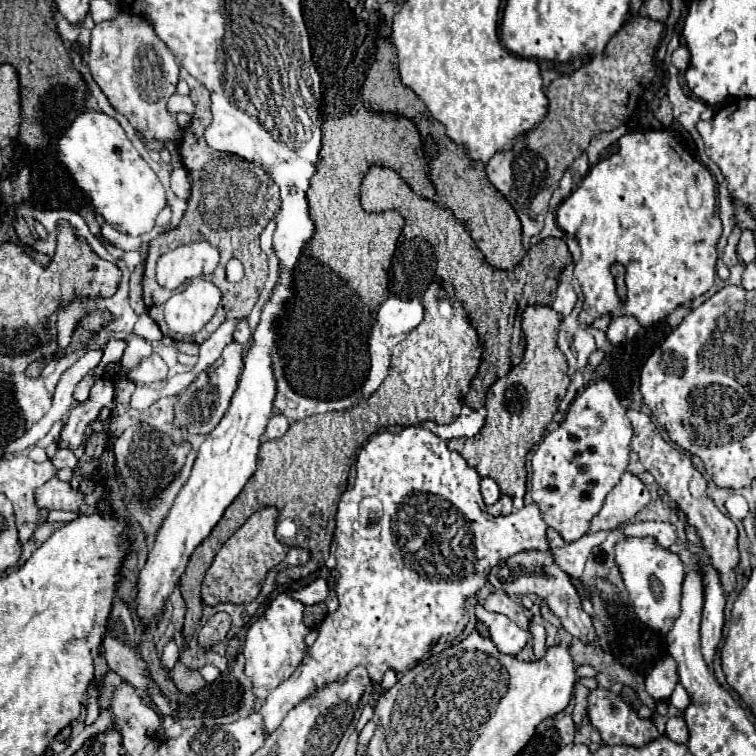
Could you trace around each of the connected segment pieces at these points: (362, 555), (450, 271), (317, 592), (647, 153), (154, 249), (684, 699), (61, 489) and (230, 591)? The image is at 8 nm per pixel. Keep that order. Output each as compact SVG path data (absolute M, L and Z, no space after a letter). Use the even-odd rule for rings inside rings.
M406 426L400 432L390 432L390 430L382 430L378 434L374 434L360 450L358 458L356 458L356 482L352 488L348 488L338 504L338 514L336 514L336 530L334 530L334 538L336 538L336 570L338 570L338 580L336 580L336 594L338 594L338 602L340 608L336 612L330 612L324 622L318 628L318 638L316 642L310 646L304 662L296 668L296 672L292 674L292 678L288 678L286 682L282 682L276 690L272 690L272 694L266 698L262 716L264 716L264 730L266 734L270 734L272 730L276 730L276 726L280 726L282 718L286 716L286 712L290 712L298 702L306 700L308 696L312 696L316 690L324 688L330 682L342 682L346 678L346 674L350 670L354 670L358 664L364 664L368 668L368 674L372 678L372 682L382 682L382 676L388 668L392 668L394 672L404 672L408 670L412 664L418 664L420 660L424 660L430 652L430 648L438 642L448 642L454 640L466 626L468 622L468 610L466 610L466 600L470 596L474 596L486 582L488 582L488 572L492 566L496 566L498 562L524 552L524 550L548 550L548 540L546 540L546 530L548 526L544 526L544 520L540 518L540 510L536 504L524 506L522 510L516 510L504 518L494 518L486 512L486 506L482 502L480 496L480 486L478 486L478 472L472 470L466 460L450 450L446 446L444 440L440 440L434 432L422 428L422 426Z
M368 168L360 188L360 202L366 212L397 210L404 218L404 230L398 238L394 258L388 270L388 290L396 298L420 298L436 276L454 286L456 298L460 298L464 310L468 312L470 324L478 332L484 350L478 374L472 380L470 392L464 398L464 402L472 410L480 410L484 406L484 396L492 382L508 374L508 370L518 365L524 354L526 342L521 330L521 314L524 308L540 304L548 306L554 300L558 274L572 262L566 242L560 238L546 238L534 244L515 269L498 270L484 260L482 252L478 250L466 228L454 218L448 208L416 196L392 168Z
M318 578L314 582L310 582L308 586L302 586L298 590L288 590L286 592L290 598L300 600L302 604L318 604L324 602L328 596L328 584L324 578Z
M670 130L629 131L620 138L618 152L596 162L580 186L560 204L560 210L556 212L558 226L576 236L581 250L574 276L584 294L584 306L578 314L582 326L590 326L596 318L610 314L634 316L644 328L650 328L678 306L690 304L712 288L712 272L716 278L718 258L716 244L722 234L722 222L716 216L716 182L702 162L698 162L684 146L682 150L678 148L680 146ZM614 262L626 266L628 298L624 304L618 300L616 282L610 274Z
M198 86L190 92L192 102L196 104L196 114L192 118L192 124L184 130L184 138L180 142L180 154L184 160L184 168L190 174L192 180L192 194L188 198L188 210L182 218L182 222L168 230L158 234L150 242L150 252L146 258L146 270L144 270L144 302L150 312L150 316L158 322L164 336L174 336L180 340L180 336L172 334L164 322L164 302L170 298L170 292L164 292L156 282L156 262L162 254L174 250L180 244L192 244L198 240L206 240L220 252L220 274L226 274L226 262L236 254L236 242L244 238L244 234L256 234L256 230L264 230L264 226L274 218L276 210L280 208L280 194L274 180L268 176L268 172L262 166L254 166L252 162L228 154L228 152L216 152L210 150L210 146L204 140L204 130L212 122L210 112L210 92L204 86Z
M678 682L676 684L676 688L674 688L674 692L672 692L672 696L668 698L668 704L672 704L674 708L678 708L678 710L686 710L690 704L692 704L692 698L690 698L690 694L684 690L684 686Z
M58 478L48 480L40 490L36 490L36 502L40 508L48 510L90 510L96 508L102 496L102 486L96 486L92 494L80 498L80 492L70 486L70 482L60 482Z
M262 508L254 512L236 532L234 536L218 550L214 556L204 582L202 582L202 602L208 606L216 606L220 602L234 602L234 604L246 604L252 602L262 586L262 580L266 578L266 572L272 570L276 564L280 564L286 556L284 546L276 540L274 528L276 528L276 508Z

